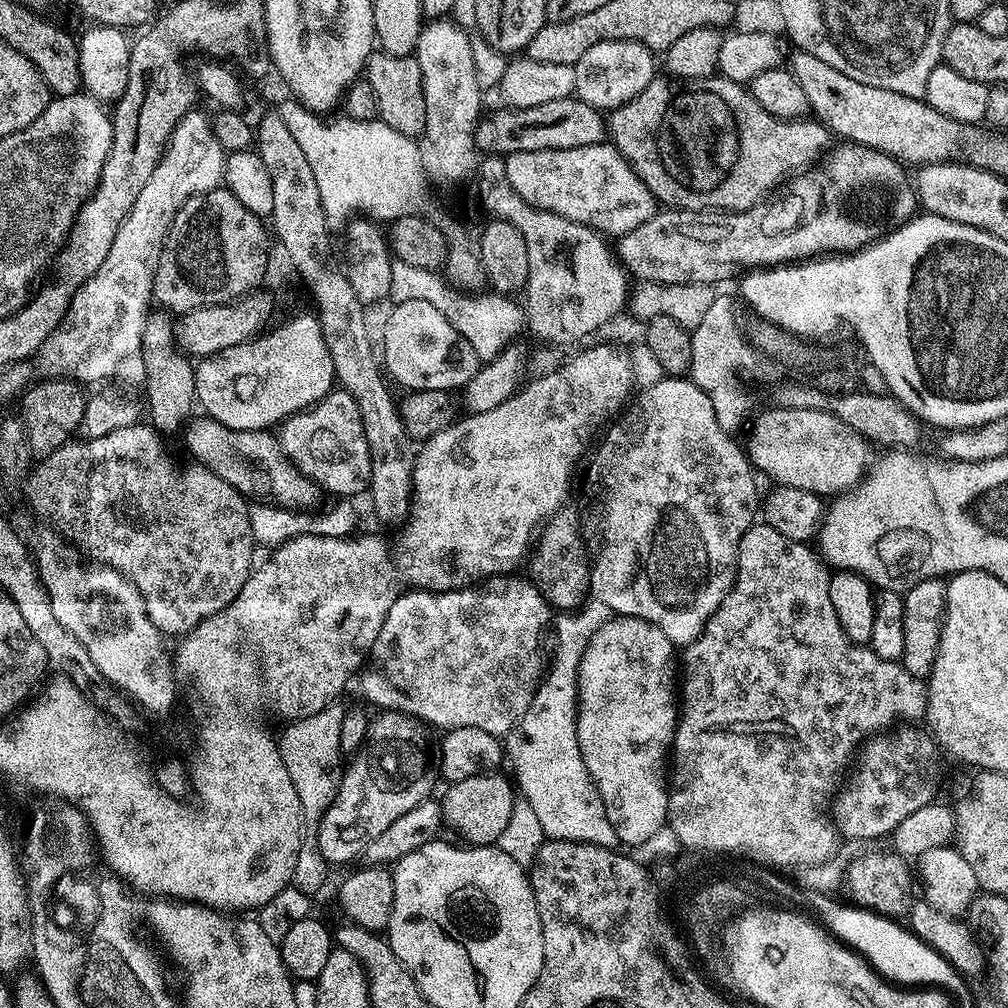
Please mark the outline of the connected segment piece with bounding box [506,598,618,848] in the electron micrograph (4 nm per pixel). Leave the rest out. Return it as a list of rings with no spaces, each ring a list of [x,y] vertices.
[[[595,598],[555,617],[556,657],[551,657],[529,708],[506,735],[506,760],[512,763],[511,775],[519,795],[534,810],[547,839],[616,848],[614,826],[610,826],[602,798],[582,762],[576,737],[576,671],[593,633],[609,618],[608,608]]]

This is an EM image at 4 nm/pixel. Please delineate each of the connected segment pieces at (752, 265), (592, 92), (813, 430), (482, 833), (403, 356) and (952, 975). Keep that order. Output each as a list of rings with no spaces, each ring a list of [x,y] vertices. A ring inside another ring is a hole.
[[[865,144],[837,145],[827,153],[828,161],[821,166],[820,173],[809,178],[804,188],[808,197],[801,204],[792,205],[791,198],[784,196],[777,204],[759,202],[742,212],[733,212],[724,218],[728,220],[712,220],[713,213],[708,210],[658,210],[642,226],[634,226],[634,230],[615,241],[615,255],[640,282],[702,282],[716,286],[719,280],[728,280],[735,272],[807,262],[825,254],[858,252],[917,215],[916,185],[913,177],[904,173],[906,168],[901,161]]]
[[[625,40],[598,42],[598,46],[590,46],[590,50],[586,50],[574,65],[574,95],[576,99],[601,110],[620,108],[638,98],[638,94],[642,94],[642,90],[646,90],[657,76],[657,57],[646,46]]]
[[[769,407],[753,422],[746,443],[746,455],[757,473],[765,472],[777,485],[810,490],[821,498],[851,489],[861,479],[870,462],[870,444],[842,418],[816,409]]]
[[[481,774],[464,777],[447,785],[444,796],[439,797],[440,814],[445,829],[457,832],[468,846],[495,845],[510,819],[514,801],[514,788],[509,777],[498,774]],[[509,784],[509,785],[508,785]],[[513,792],[513,794],[512,794]]]
[[[405,297],[395,304],[384,322],[380,345],[387,375],[409,391],[450,392],[452,388],[463,389],[482,366],[470,342],[432,303],[420,297]]]
[[[835,899],[820,900],[821,910],[828,915],[827,931],[835,934],[857,953],[863,954],[867,963],[881,976],[904,986],[939,986],[949,993],[966,986],[965,977],[961,976],[947,960],[943,960],[929,944],[922,943],[917,936],[912,935],[907,927],[899,928],[896,925],[899,923],[862,907],[843,908],[832,900]]]

